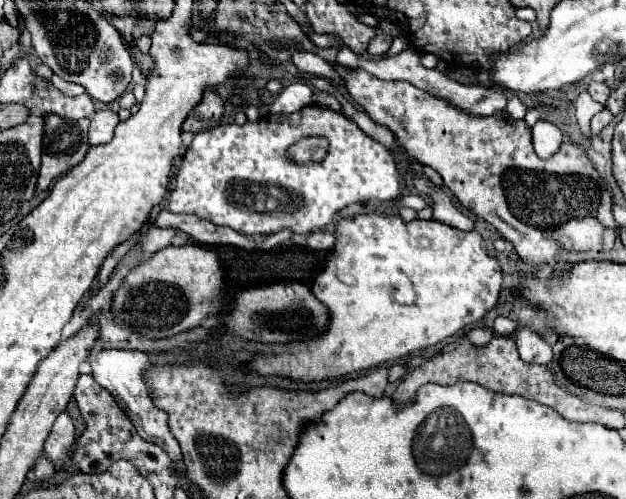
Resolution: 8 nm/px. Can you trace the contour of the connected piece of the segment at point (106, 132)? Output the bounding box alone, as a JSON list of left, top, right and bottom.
[90,110,120,144]

